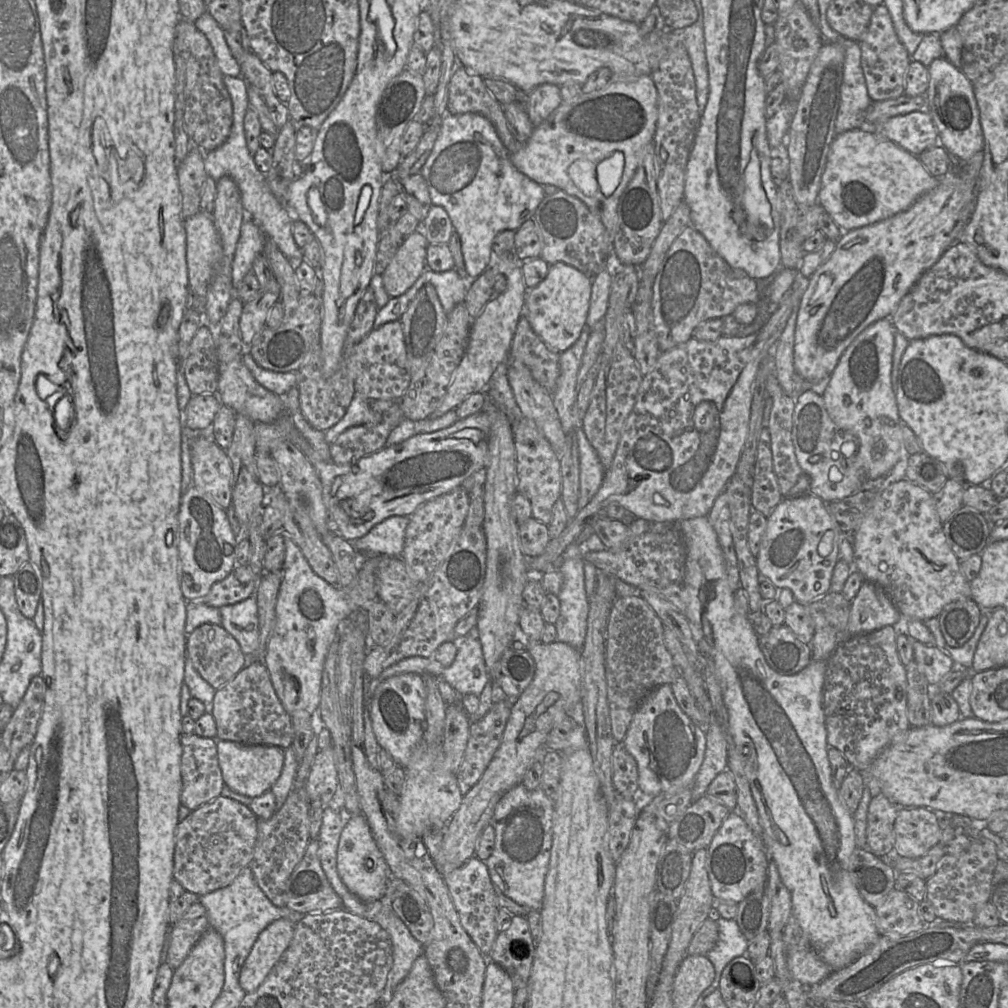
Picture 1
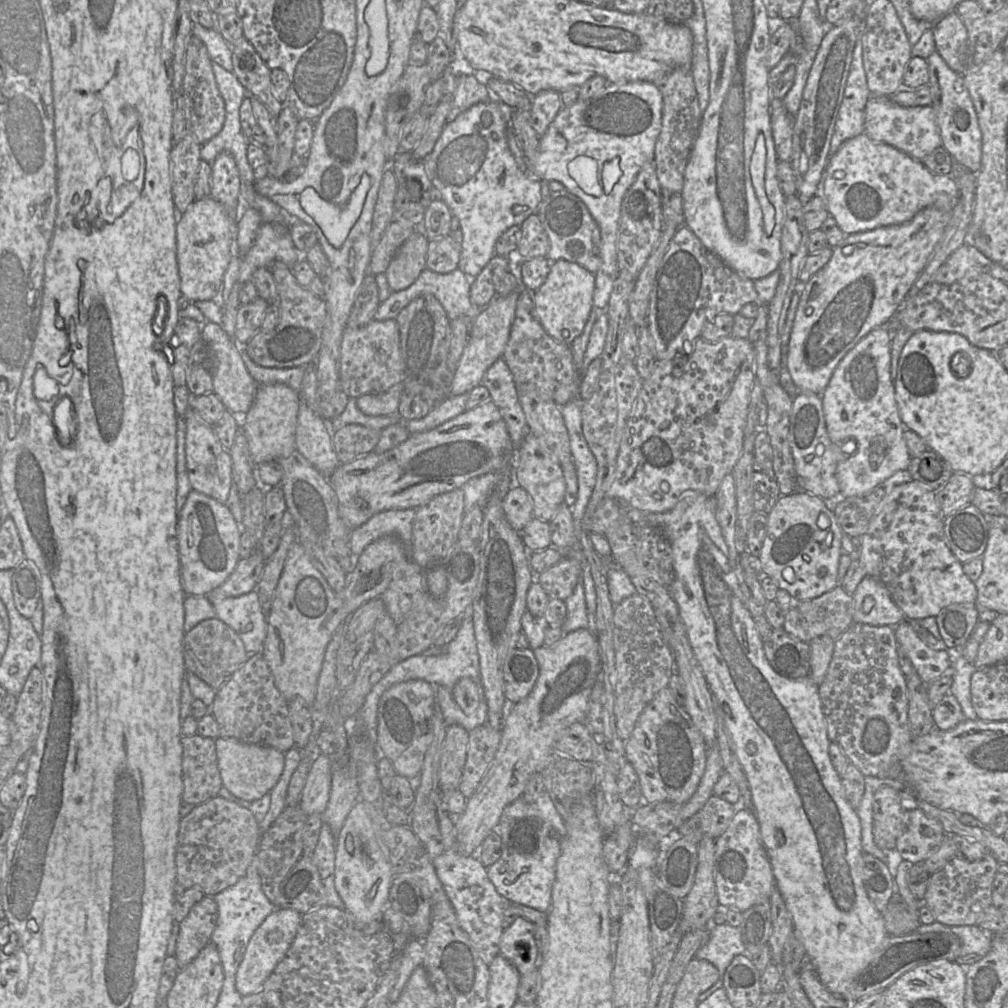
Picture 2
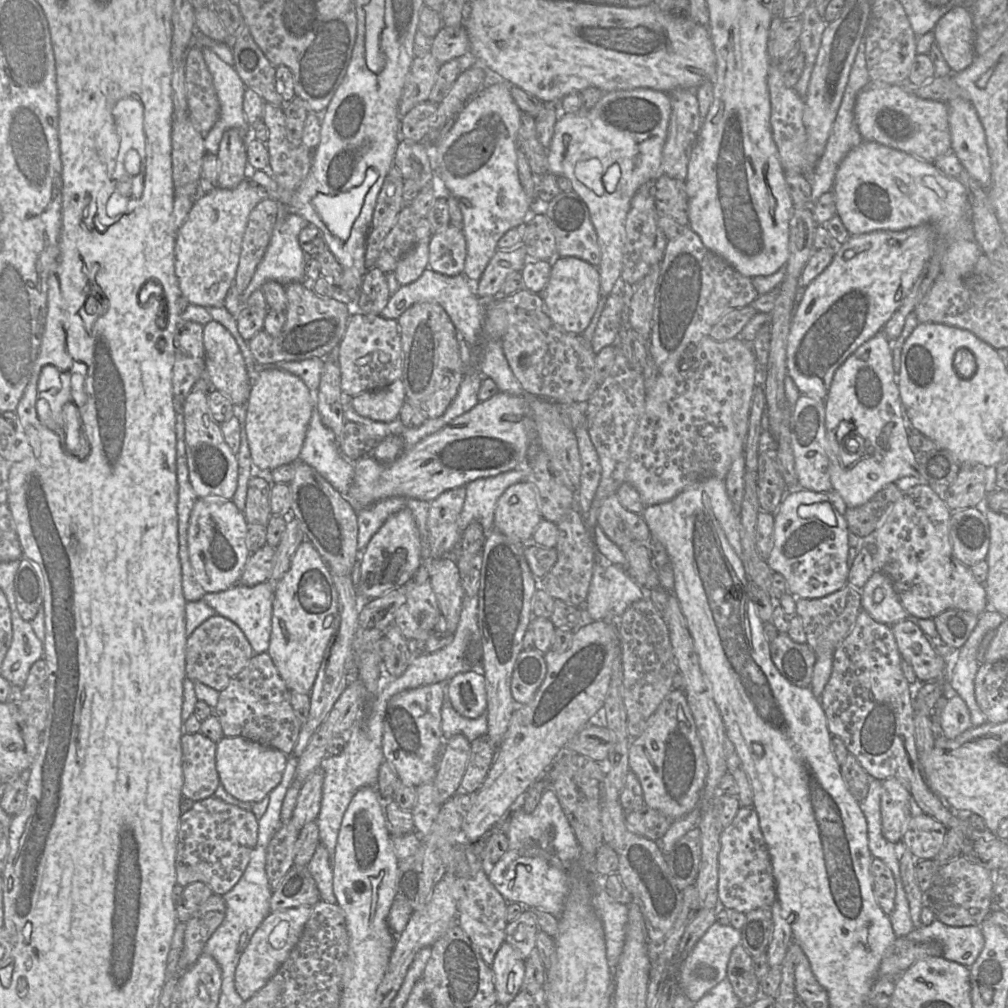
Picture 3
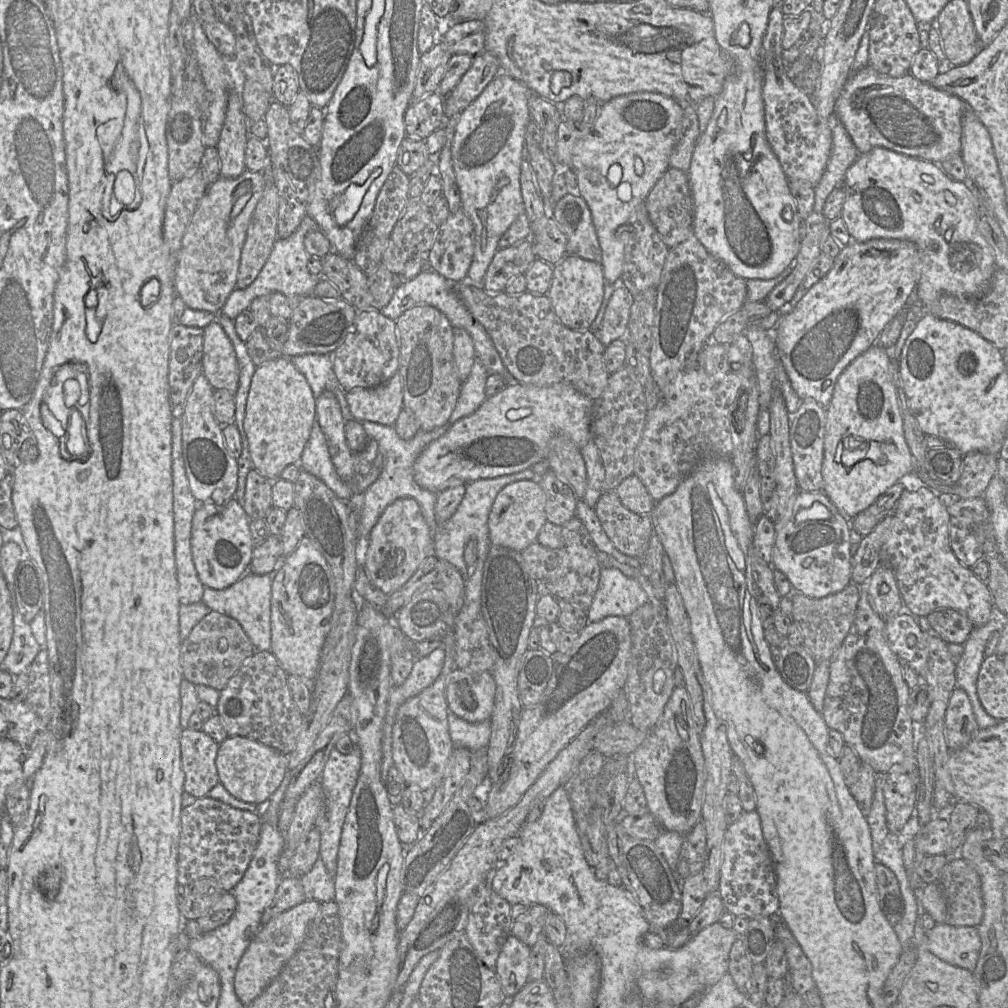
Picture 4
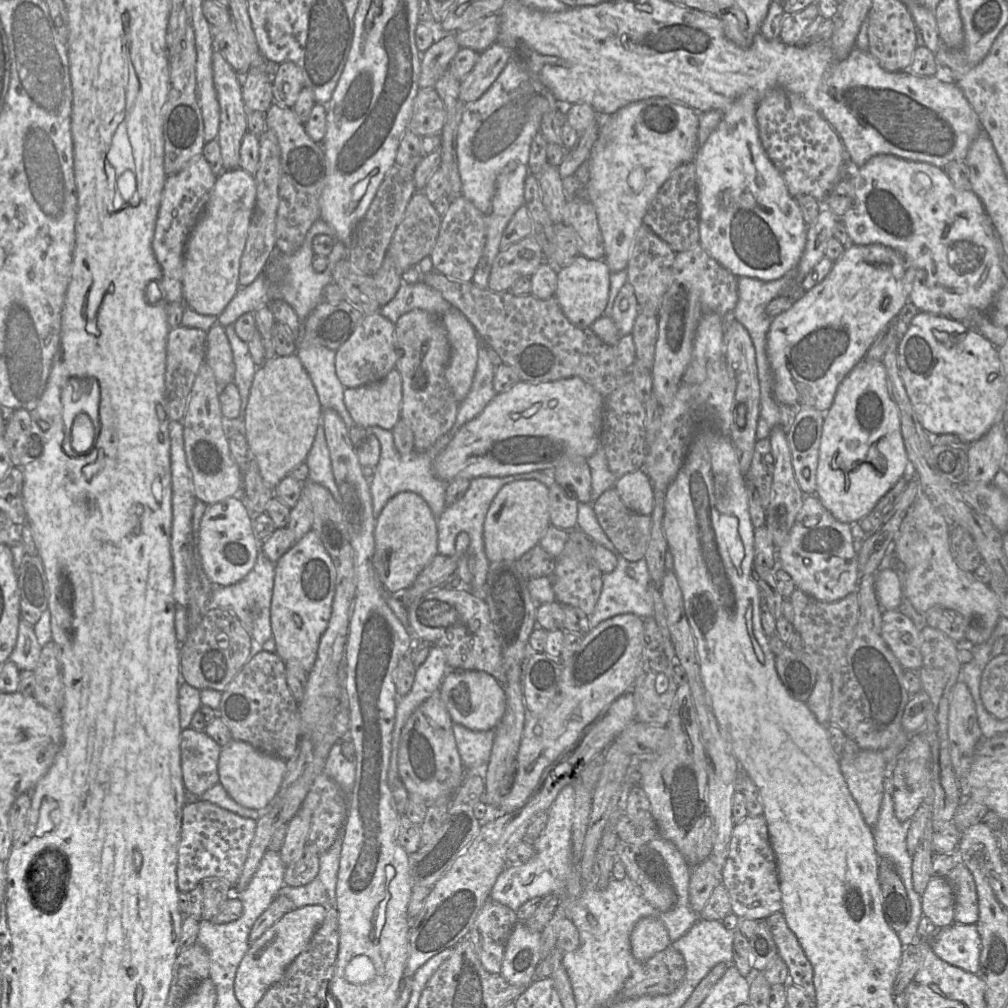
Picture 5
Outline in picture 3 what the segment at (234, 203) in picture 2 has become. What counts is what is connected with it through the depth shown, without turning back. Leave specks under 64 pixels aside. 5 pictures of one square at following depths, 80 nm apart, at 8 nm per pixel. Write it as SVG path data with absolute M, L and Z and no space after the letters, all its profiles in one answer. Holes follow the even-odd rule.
M238 130L224 132L216 156L219 160L216 185L224 189L237 187L247 176L249 168L245 141Z

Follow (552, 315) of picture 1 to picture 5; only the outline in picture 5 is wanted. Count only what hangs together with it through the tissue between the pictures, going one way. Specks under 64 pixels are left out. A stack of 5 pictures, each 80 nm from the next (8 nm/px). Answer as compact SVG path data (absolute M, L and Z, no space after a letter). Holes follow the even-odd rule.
M577 255L567 265L557 268L555 299L566 318L578 327L590 327L603 315L609 299L610 269L605 260Z

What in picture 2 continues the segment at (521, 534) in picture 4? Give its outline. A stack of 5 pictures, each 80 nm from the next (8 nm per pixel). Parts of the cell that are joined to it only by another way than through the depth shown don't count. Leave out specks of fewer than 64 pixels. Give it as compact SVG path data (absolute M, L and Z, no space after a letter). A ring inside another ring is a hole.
M513 485L506 493L502 507L507 521L517 532L521 532L534 518L531 497L518 485Z

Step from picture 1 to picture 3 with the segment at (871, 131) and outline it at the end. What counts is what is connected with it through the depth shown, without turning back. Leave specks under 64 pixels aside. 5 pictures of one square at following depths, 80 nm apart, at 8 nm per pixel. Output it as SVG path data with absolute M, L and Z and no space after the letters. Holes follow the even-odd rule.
M862 140L841 161L831 191L835 195L837 215L850 236L877 230L901 231L923 224L931 225L937 234L936 249L939 246L943 248L940 276L948 280L968 278L972 274L978 259L984 254L975 238L969 201L964 186L957 177L941 173L933 162L919 159L878 142ZM925 175L934 177L944 191L945 197L940 197L933 188L924 183L923 177Z

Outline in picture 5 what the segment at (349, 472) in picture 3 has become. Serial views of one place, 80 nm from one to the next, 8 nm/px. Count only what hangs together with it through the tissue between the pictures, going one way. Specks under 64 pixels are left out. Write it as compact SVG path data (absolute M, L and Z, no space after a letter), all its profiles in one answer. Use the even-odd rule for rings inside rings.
M319 425L312 447L305 459L308 466L308 480L318 483L327 488L336 502L342 504L342 498L335 483L330 451L326 441L323 426Z

